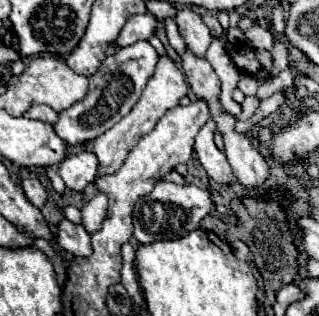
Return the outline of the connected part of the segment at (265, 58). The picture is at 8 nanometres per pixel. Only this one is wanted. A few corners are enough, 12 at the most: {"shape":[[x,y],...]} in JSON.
{"shape":[[256,50],[262,70],[254,78],[262,76],[272,66],[272,54],[266,50]]}

